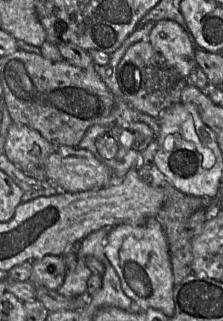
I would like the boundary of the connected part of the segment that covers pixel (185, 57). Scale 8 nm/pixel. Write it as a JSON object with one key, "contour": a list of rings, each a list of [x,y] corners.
{"contour":[[[159,20],[151,29],[148,40],[182,76],[187,77],[197,67],[193,37],[189,30],[186,31],[177,22]]]}

